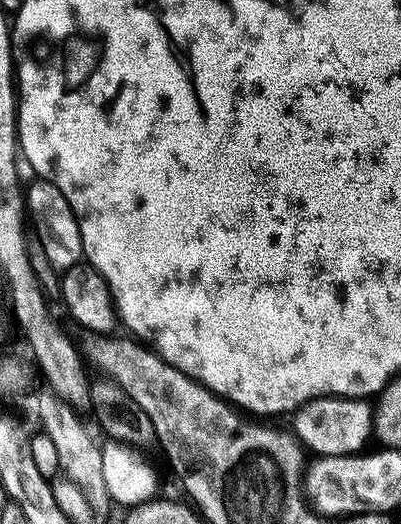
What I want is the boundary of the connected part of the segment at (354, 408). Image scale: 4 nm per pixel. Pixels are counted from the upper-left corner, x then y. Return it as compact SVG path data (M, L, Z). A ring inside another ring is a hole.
M324 397L321 399L310 399L303 404L298 411L294 412L295 427L293 434L308 452L313 452L316 456L325 455L354 455L362 452L367 446L367 442L372 442L373 428L375 425L375 412L372 404L366 398L345 399L342 397Z

